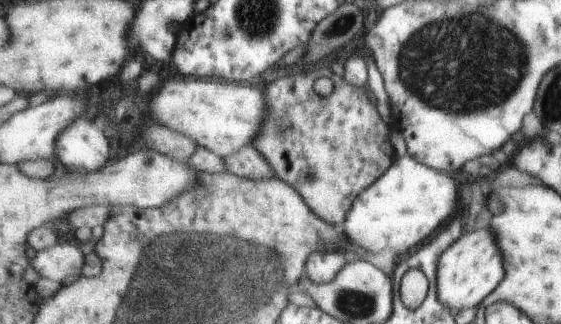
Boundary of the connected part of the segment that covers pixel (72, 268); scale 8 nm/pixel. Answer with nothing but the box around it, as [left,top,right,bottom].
[31,243,85,282]

